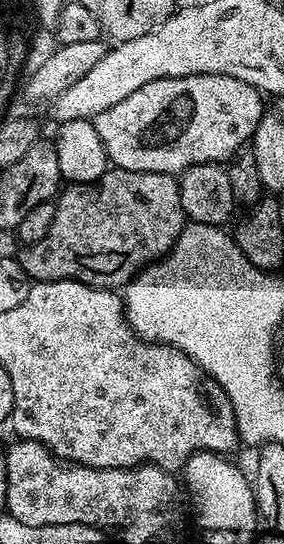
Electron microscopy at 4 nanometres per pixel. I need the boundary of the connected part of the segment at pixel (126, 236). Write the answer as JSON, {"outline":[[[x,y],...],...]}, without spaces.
{"outline":[[[111,167],[98,181],[89,185],[68,184],[55,201],[53,227],[49,227],[49,235],[35,245],[26,246],[23,252],[27,253],[20,252],[18,258],[32,282],[80,281],[99,289],[115,289],[126,286],[148,265],[166,257],[182,235],[184,224],[181,191],[172,174],[138,173]]]}

